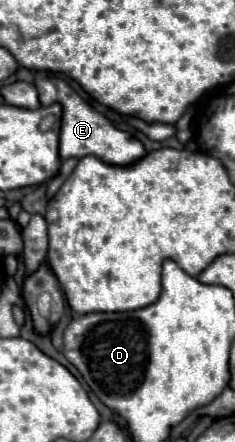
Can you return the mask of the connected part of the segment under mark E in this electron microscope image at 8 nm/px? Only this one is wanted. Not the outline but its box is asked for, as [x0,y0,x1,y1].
[35,72,145,166]

